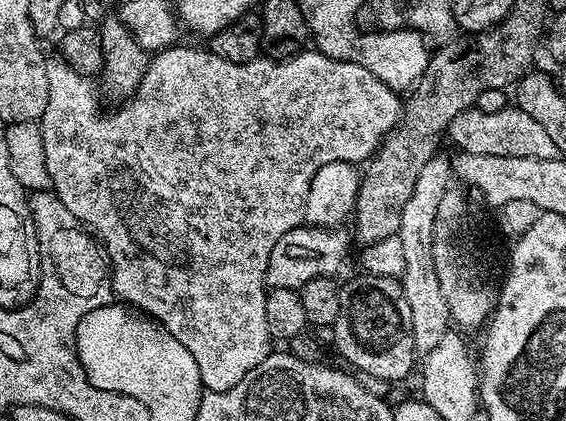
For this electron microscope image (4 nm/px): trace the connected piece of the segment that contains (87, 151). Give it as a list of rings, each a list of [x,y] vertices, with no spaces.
[[[174,45],[165,51],[156,52],[156,54],[150,58],[149,65],[145,68],[145,75],[141,79],[139,89],[134,95],[129,96],[128,99],[124,100],[124,102],[118,106],[121,107],[118,111],[101,111],[101,103],[97,100],[97,91],[93,88],[94,80],[79,74],[75,69],[71,69],[71,65],[67,65],[64,59],[60,57],[54,57],[54,59],[50,58],[47,62],[47,109],[43,109],[43,113],[39,120],[43,137],[43,153],[46,155],[45,163],[47,172],[50,174],[50,181],[52,183],[51,190],[53,194],[59,197],[59,201],[63,201],[63,205],[67,205],[67,209],[71,209],[71,213],[75,213],[75,217],[80,223],[86,228],[91,229],[92,234],[99,240],[111,264],[114,296],[116,296],[118,300],[140,309],[144,314],[148,315],[150,319],[157,320],[162,327],[169,330],[171,337],[175,337],[175,341],[183,341],[183,345],[187,345],[191,357],[195,357],[195,365],[199,365],[201,386],[205,391],[230,391],[232,387],[239,385],[239,381],[243,381],[243,377],[247,377],[247,373],[251,373],[251,369],[255,369],[255,365],[262,363],[263,360],[271,354],[271,348],[274,346],[275,340],[272,331],[269,329],[267,305],[265,304],[265,296],[267,294],[265,285],[267,257],[271,257],[271,249],[275,249],[275,241],[279,241],[279,237],[283,237],[283,233],[287,233],[291,229],[300,227],[305,223],[307,189],[311,189],[311,181],[315,177],[315,173],[319,169],[323,169],[323,165],[331,165],[331,161],[343,161],[344,163],[361,165],[372,159],[386,136],[398,126],[403,110],[403,103],[399,98],[398,92],[392,91],[387,85],[383,85],[383,81],[379,81],[379,77],[375,77],[375,73],[363,69],[363,65],[332,59],[331,57],[321,54],[321,52],[316,49],[305,49],[302,50],[299,55],[293,55],[289,59],[280,61],[268,57],[258,57],[246,63],[236,63],[235,61],[227,61],[223,57],[214,55],[213,52],[208,49],[202,49],[202,51],[200,51],[197,47],[181,46],[182,45]]]

